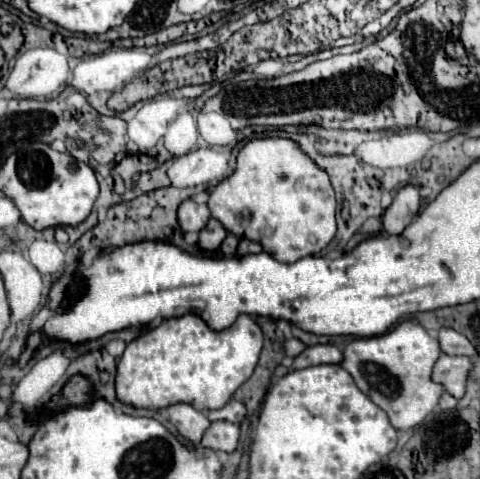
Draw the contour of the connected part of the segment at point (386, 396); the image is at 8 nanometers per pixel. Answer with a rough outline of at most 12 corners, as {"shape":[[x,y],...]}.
{"shape":[[405,320],[355,338],[341,366],[411,430],[445,388],[431,370],[439,340]]}

